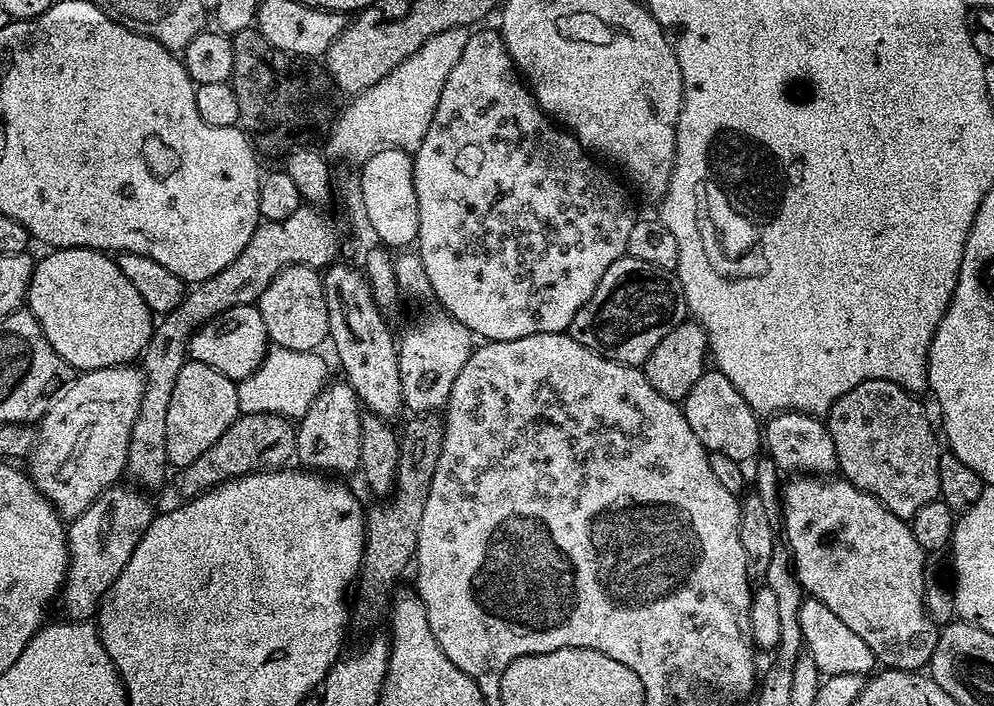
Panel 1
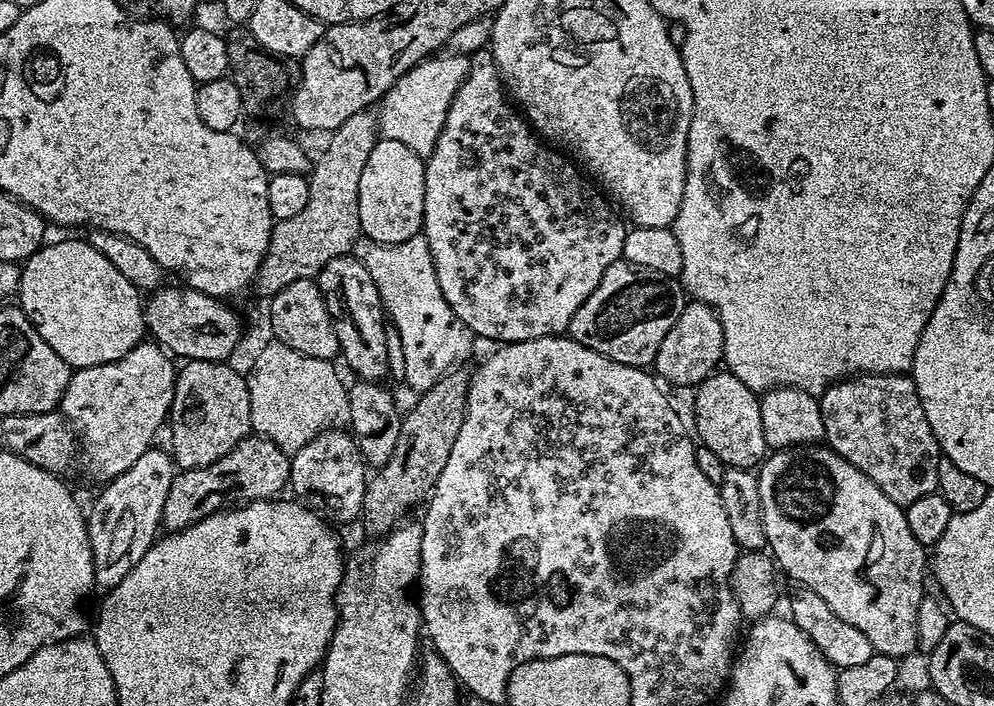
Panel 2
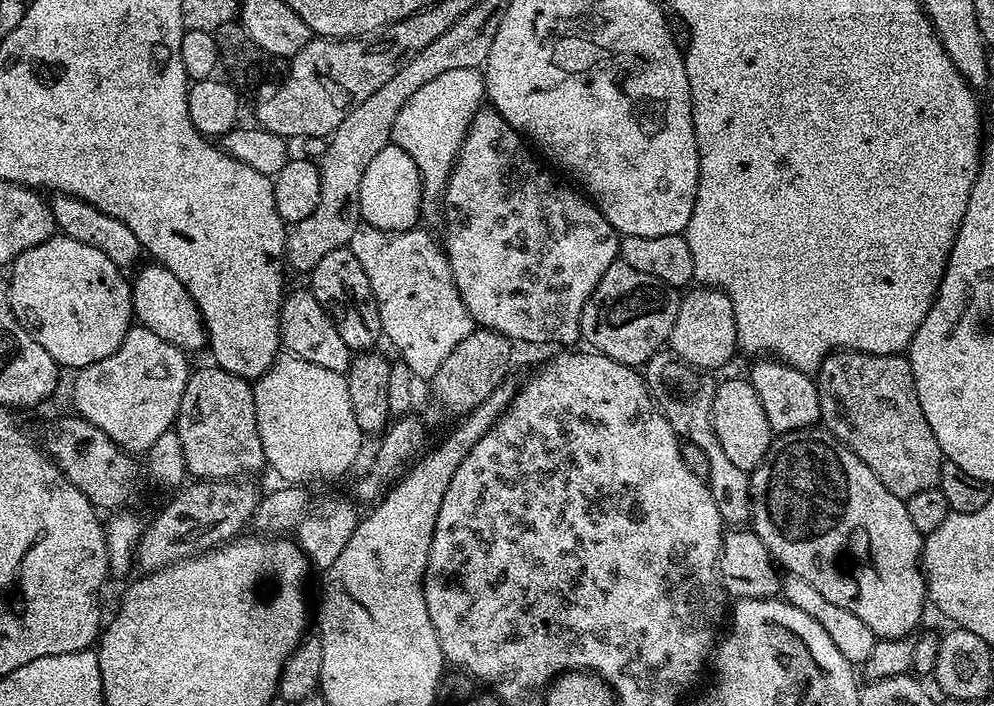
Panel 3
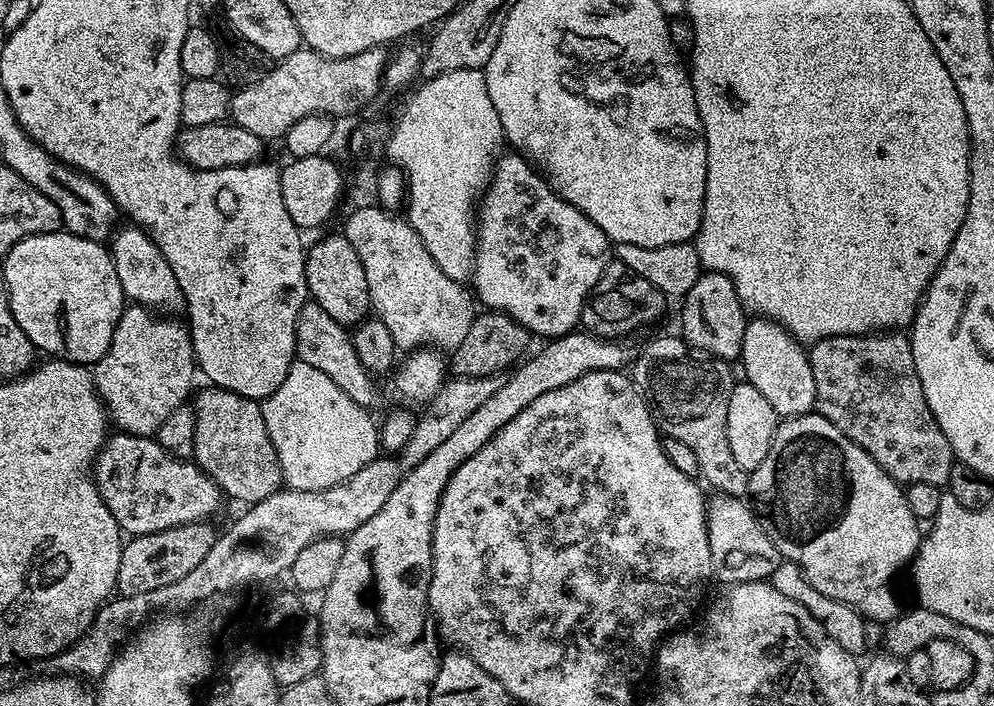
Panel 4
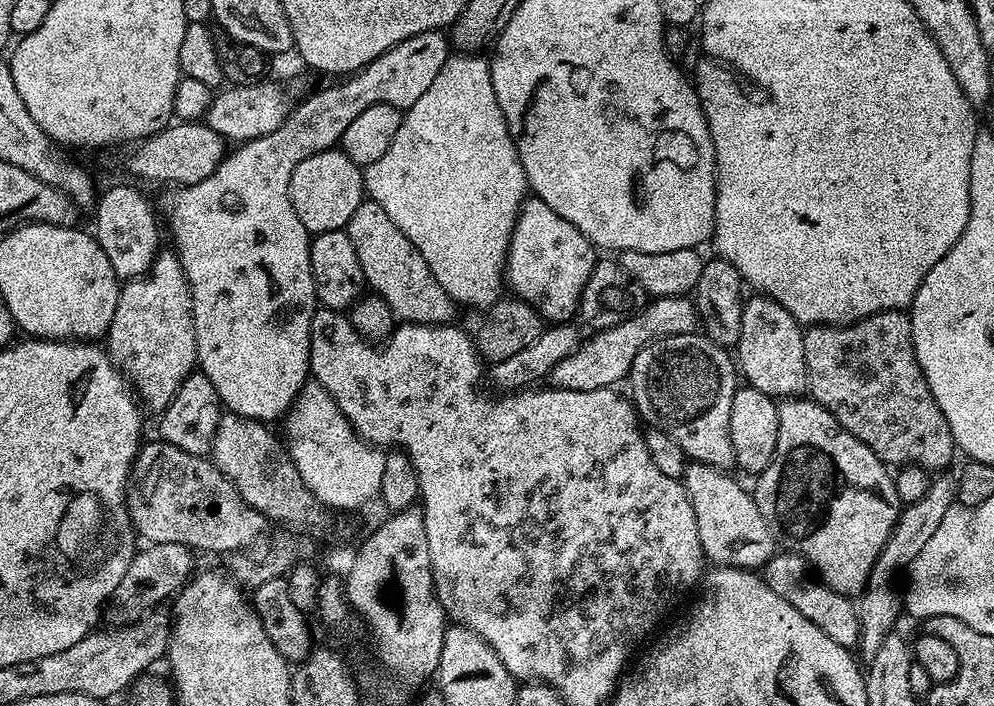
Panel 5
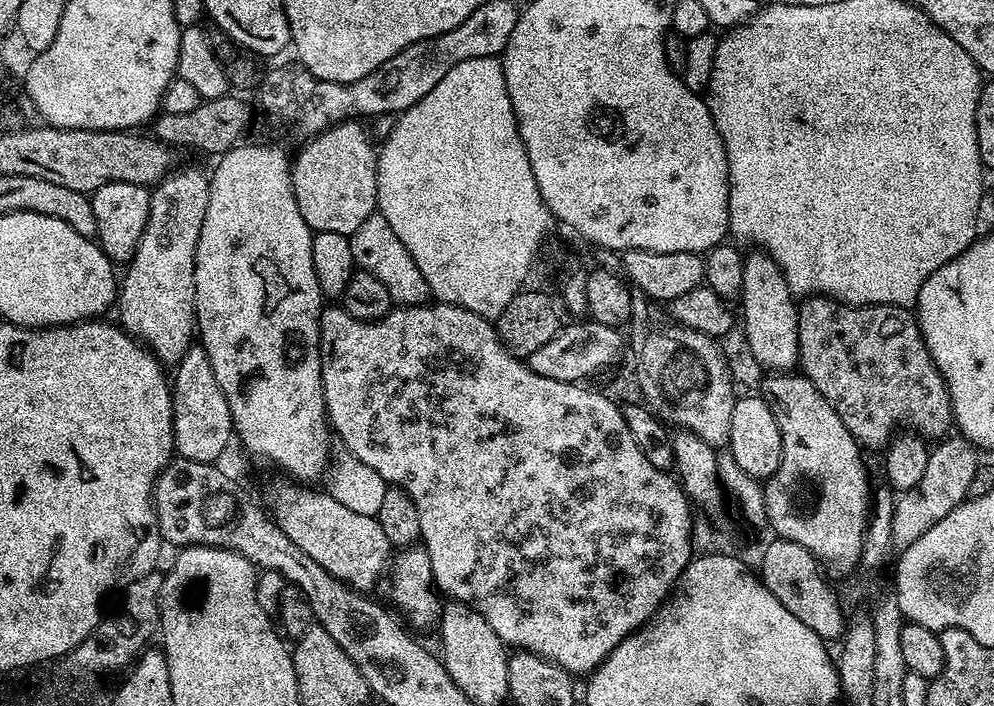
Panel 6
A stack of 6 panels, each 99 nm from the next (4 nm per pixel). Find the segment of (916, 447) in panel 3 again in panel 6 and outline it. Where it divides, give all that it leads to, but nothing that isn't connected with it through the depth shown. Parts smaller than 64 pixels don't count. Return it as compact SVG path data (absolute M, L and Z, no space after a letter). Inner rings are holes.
M819 294L801 299L798 354L799 371L814 382L818 394L834 406L846 430L861 445L879 449L901 426L928 442L939 442L949 435L954 421L948 386L930 358L920 323L908 308L842 304Z

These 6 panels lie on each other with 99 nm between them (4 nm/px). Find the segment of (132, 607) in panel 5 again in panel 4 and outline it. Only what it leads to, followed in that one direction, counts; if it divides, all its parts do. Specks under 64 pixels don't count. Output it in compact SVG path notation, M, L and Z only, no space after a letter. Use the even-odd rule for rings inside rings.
M208 522L183 524L170 530L131 537L124 544L122 562L118 562L115 591L122 596L146 594L150 590L158 590L158 586L170 586L186 578L186 574L190 574L190 570L194 570L194 566L198 566L198 562L202 562L202 558L206 558L214 546L218 532L212 526Z

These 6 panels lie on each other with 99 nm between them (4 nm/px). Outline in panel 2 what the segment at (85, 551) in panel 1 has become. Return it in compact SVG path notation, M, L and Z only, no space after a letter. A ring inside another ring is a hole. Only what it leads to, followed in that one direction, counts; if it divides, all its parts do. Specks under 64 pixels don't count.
M153 446L122 474L107 481L96 496L92 509L87 509L89 550L92 552L92 579L101 590L113 588L142 559L142 554L156 543L162 528L162 510L166 494L170 494L170 482L177 469L167 451Z

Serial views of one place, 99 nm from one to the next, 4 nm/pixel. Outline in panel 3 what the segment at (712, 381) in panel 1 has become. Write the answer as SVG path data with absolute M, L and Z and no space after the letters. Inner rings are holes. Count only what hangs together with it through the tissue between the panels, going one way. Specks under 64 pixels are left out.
M721 379L717 383L712 407L712 425L714 434L718 434L718 442L722 442L726 458L730 458L730 462L734 462L738 470L749 474L763 462L764 455L768 453L768 447L774 439L770 422L766 422L766 410L762 410L762 402L758 402L758 394L747 379Z

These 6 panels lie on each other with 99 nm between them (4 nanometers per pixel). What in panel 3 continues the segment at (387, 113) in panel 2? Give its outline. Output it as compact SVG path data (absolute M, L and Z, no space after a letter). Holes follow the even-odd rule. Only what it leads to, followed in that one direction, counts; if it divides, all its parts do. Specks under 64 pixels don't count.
M475 68L466 70L450 70L447 74L426 82L422 90L418 90L398 110L392 127L392 143L397 144L410 158L414 158L414 166L418 166L418 174L424 187L424 203L422 212L425 217L437 215L437 201L443 197L444 187L456 165L456 155L460 153L462 142L468 133L468 127L476 113L485 103L484 77Z

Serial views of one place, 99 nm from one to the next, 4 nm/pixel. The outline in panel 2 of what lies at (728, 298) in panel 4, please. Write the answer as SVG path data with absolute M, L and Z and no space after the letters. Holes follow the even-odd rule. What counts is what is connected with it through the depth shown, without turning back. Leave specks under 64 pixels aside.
M692 300L685 303L678 322L670 326L670 334L662 338L662 346L658 346L654 372L665 385L677 384L680 388L691 389L717 371L721 367L723 358L724 339L722 322L718 314L701 300Z

